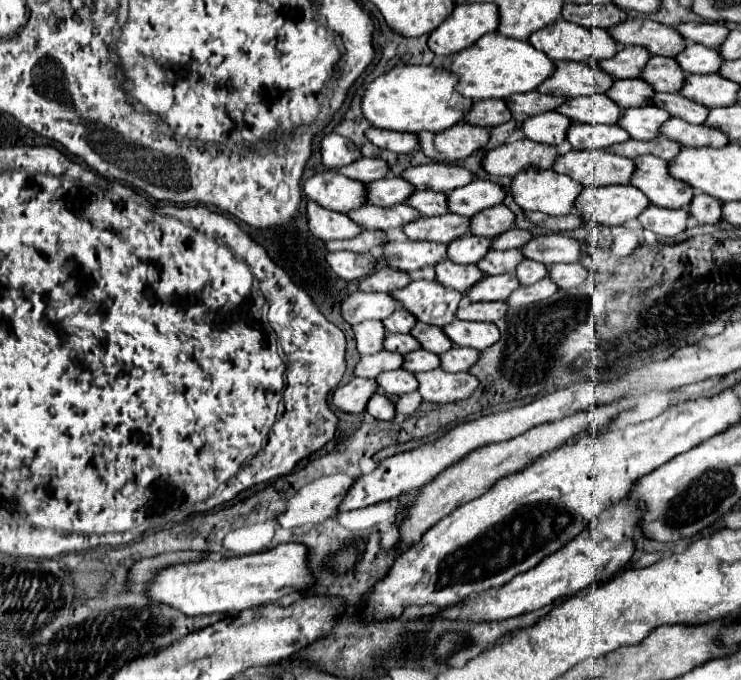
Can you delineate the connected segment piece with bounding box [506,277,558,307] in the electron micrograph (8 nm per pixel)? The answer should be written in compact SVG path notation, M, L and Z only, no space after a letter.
M546 277L534 285L522 285L520 289L516 289L508 299L506 303L510 307L518 307L518 305L528 305L528 303L536 303L536 301L542 301L542 299L548 299L552 297L554 293L558 291L558 285Z

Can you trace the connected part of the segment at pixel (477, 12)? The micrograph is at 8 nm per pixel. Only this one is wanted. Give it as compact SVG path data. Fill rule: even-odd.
M494 3L456 5L454 13L430 33L428 47L436 55L452 55L474 45L482 35L498 31L500 11Z

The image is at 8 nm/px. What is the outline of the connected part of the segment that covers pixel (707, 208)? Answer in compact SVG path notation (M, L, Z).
M700 193L690 203L692 217L704 225L704 223L720 223L722 219L722 203L716 201L716 197L708 197L706 193Z

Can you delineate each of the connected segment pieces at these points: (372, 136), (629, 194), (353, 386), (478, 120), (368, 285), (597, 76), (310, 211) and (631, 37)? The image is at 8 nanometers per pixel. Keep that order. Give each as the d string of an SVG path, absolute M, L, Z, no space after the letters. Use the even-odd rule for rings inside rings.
M372 127L372 129L368 129L366 135L376 147L390 149L396 153L412 153L418 147L418 135L416 133L396 133L396 131Z
M610 185L610 187L586 187L576 199L576 211L596 225L624 225L636 219L650 205L648 197L634 185Z
M354 377L350 383L344 387L338 387L332 395L332 401L338 409L346 413L360 413L366 409L370 397L378 389L376 379L364 379L364 377Z
M476 101L476 105L470 109L464 121L492 129L510 119L512 119L512 111L508 109L506 101Z
M384 267L384 269L378 269L372 275L364 277L360 281L360 289L362 291L384 291L384 293L392 293L396 289L406 287L408 283L410 283L410 277L408 277L406 271Z
M558 61L554 75L548 77L548 81L538 87L538 91L562 97L580 97L606 93L612 83L614 79L606 71L596 69L586 61Z
M308 201L306 215L308 215L308 227L310 227L310 231L316 237L320 237L322 241L348 239L348 237L352 239L352 237L358 237L358 233L364 231L364 227L356 225L354 221L350 221L348 215L324 209L324 207L320 207L314 201Z
M626 19L610 29L610 35L620 45L642 45L650 49L652 55L676 57L686 49L684 37L674 27L650 19Z

